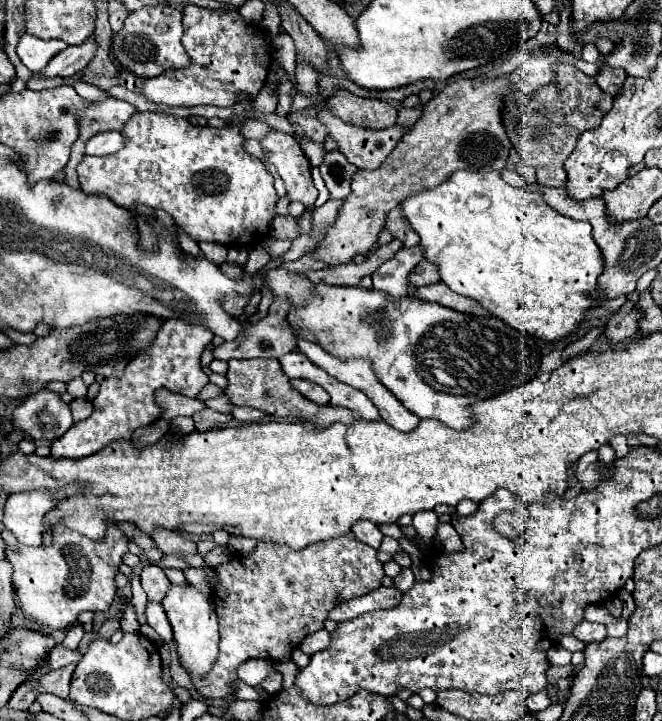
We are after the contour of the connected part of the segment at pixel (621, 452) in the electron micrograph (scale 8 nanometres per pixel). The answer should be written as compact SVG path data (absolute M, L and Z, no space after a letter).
M622 435L614 436L610 444L612 448L614 448L614 452L616 452L616 458L626 458L626 456L628 456L628 450L630 450L632 446L636 446L636 444L630 444L630 438Z

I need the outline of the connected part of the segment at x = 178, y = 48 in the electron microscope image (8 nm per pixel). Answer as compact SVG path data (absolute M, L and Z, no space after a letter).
M150 6L130 12L124 28L116 34L112 42L114 58L126 66L132 74L140 78L154 78L164 70L184 68L188 64L188 54L182 48L182 12L174 6Z

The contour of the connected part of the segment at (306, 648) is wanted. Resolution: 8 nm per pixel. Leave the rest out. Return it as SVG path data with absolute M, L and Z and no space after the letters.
M320 630L316 634L308 634L308 638L304 638L300 642L300 650L302 652L310 652L310 654L316 654L320 650L324 650L326 646L330 644L330 634L326 630Z

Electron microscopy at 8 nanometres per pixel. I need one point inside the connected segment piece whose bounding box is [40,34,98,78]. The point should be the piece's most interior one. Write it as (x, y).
(75, 58)

